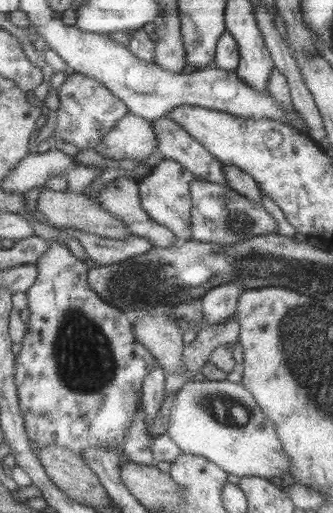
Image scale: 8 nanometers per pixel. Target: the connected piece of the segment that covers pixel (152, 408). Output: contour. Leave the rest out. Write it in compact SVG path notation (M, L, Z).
M159 363L152 368L150 376L146 377L142 387L142 403L147 414L147 423L149 423L149 430L157 414L161 411L162 405L165 403L167 378L166 368Z

